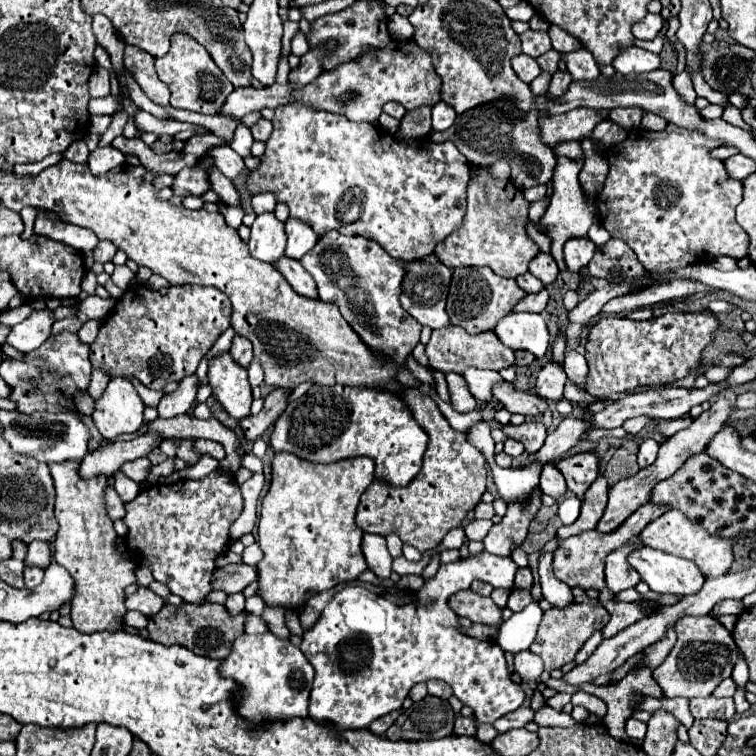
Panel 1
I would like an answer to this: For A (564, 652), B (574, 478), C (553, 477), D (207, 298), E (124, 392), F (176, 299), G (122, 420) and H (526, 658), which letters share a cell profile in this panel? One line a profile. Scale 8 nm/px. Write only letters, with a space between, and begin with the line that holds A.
A
B
C
D F
E G
H

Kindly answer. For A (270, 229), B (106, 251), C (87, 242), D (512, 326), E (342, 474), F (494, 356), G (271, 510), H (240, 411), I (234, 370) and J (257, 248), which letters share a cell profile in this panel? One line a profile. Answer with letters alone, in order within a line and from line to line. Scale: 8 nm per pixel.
A J
B
C
D
E G
F
H I

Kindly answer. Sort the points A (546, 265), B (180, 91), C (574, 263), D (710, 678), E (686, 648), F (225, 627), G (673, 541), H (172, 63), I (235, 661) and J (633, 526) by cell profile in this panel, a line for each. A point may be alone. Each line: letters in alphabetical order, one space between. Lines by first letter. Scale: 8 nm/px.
A
B H
C
D E
F
G
I
J

